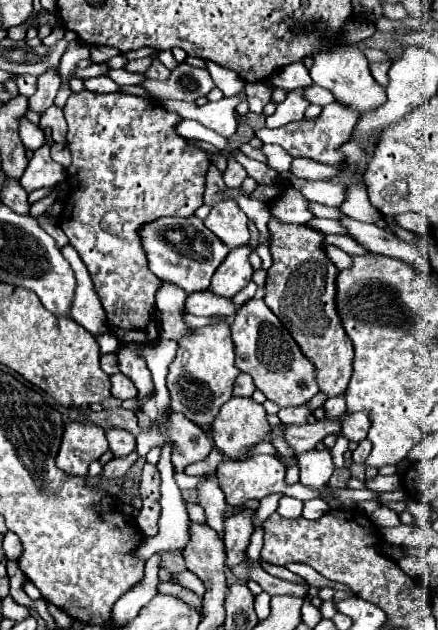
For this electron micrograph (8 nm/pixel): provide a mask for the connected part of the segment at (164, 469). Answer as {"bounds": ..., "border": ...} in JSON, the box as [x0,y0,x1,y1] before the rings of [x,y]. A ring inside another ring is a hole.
{"bounds":[137,441,189,561],"border":[[[165,441],[161,447],[161,459],[157,463],[161,473],[161,517],[159,517],[159,533],[143,541],[137,549],[137,559],[147,561],[153,553],[159,551],[183,551],[189,539],[189,517],[185,509],[185,501],[181,491],[173,479],[173,463],[171,463],[171,443]]]}

